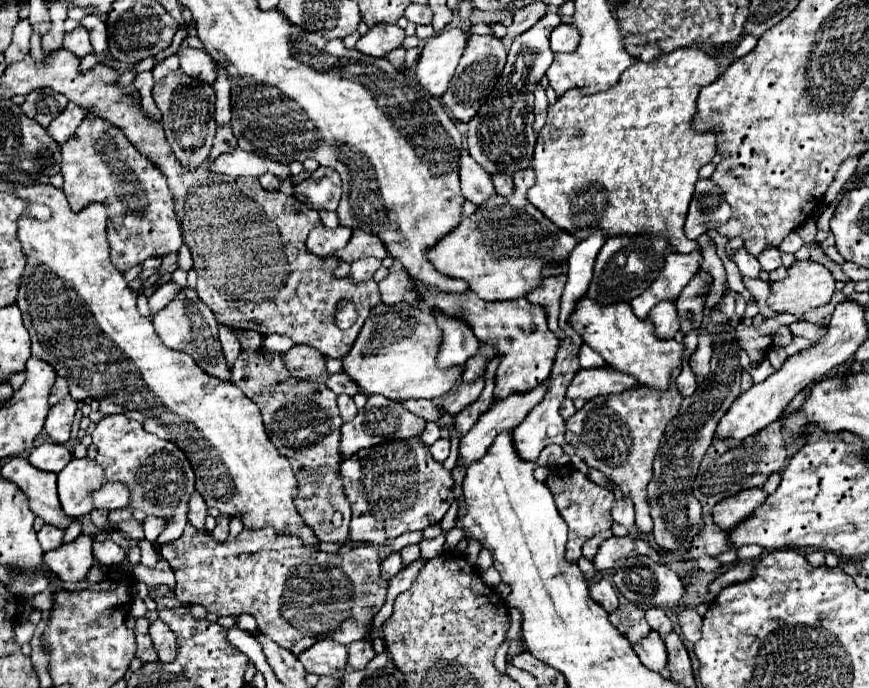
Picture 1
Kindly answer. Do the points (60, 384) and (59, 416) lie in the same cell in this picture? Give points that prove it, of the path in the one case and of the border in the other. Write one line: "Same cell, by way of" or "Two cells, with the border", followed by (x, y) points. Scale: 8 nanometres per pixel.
Two cells, with the border (50, 406), (54, 406), (56, 405), (56, 403), (61, 402), (61, 400), (63, 398), (66, 398), (66, 395), (69, 394)

